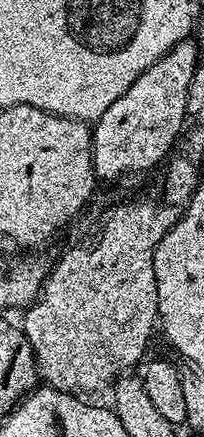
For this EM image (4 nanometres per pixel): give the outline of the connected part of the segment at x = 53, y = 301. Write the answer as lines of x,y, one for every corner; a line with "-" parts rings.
134,199
112,208
91,243
68,248
59,257
58,264
49,268
41,293
25,308
26,320
20,323
34,350
39,376
49,386
73,393
98,391
101,387
109,388
119,376
143,362
142,354
159,322
154,254
160,241
164,241
164,233
176,225
180,214
173,202
161,202

